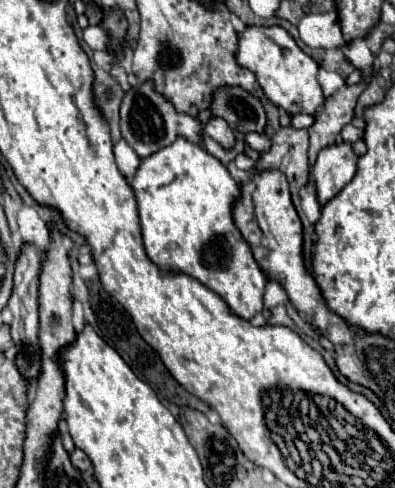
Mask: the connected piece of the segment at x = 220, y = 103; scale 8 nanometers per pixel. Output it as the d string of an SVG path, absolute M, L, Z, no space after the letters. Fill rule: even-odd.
M220 87L212 95L212 105L208 107L212 115L222 117L228 125L240 133L256 131L264 133L266 113L262 103L242 87Z

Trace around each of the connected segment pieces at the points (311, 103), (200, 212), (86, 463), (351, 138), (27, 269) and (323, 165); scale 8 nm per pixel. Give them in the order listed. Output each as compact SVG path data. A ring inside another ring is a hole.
M254 25L246 27L238 37L236 61L238 65L256 73L256 79L268 101L272 101L276 107L292 115L296 113L314 115L314 111L326 99L316 79L318 71L316 61L310 55L306 55L282 27L254 27Z
M178 137L172 145L162 147L160 151L144 157L144 161L140 163L140 167L132 179L132 189L134 189L134 195L138 201L144 249L146 249L148 257L160 269L164 269L164 271L174 269L174 271L192 275L202 285L206 285L208 289L218 293L228 303L228 307L242 319L252 319L256 313L260 313L264 309L262 295L264 295L266 275L254 261L250 247L244 243L244 239L236 231L234 219L232 219L232 205L234 205L236 197L240 195L240 187L232 179L228 169L214 155L210 155L198 143ZM218 237L224 239L226 251L222 251Z
M76 449L72 455L70 455L70 461L74 467L78 467L80 471L86 471L92 467L92 461L88 459L88 455L82 451L82 449Z
M351 123L345 125L341 131L341 136L344 141L348 143L354 143L363 138L364 130L358 129Z
M24 245L20 251L20 261L16 265L16 281L14 281L14 295L8 301L8 307L14 315L10 327L12 327L12 339L18 347L16 365L18 371L28 379L34 381L40 373L40 345L38 345L38 265L30 263L30 257L40 257L40 251L34 245Z
M348 143L332 145L320 151L318 161L312 169L312 181L320 205L326 205L340 189L352 181L356 173L356 155Z

